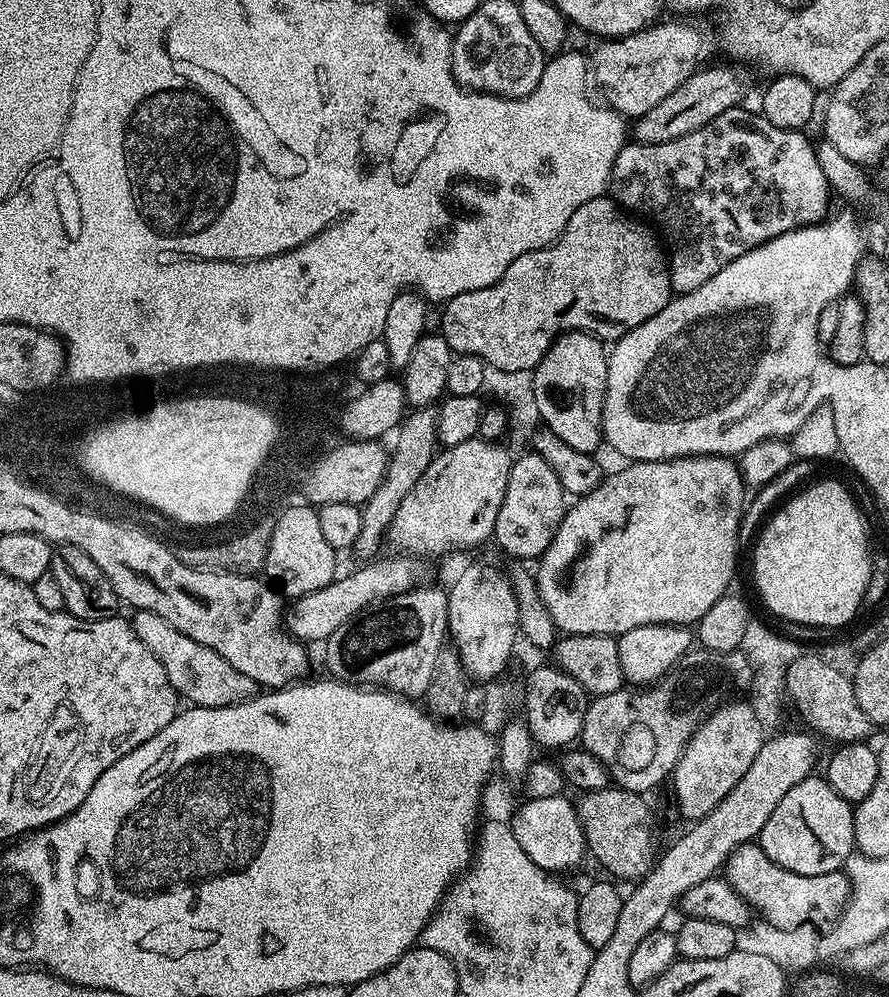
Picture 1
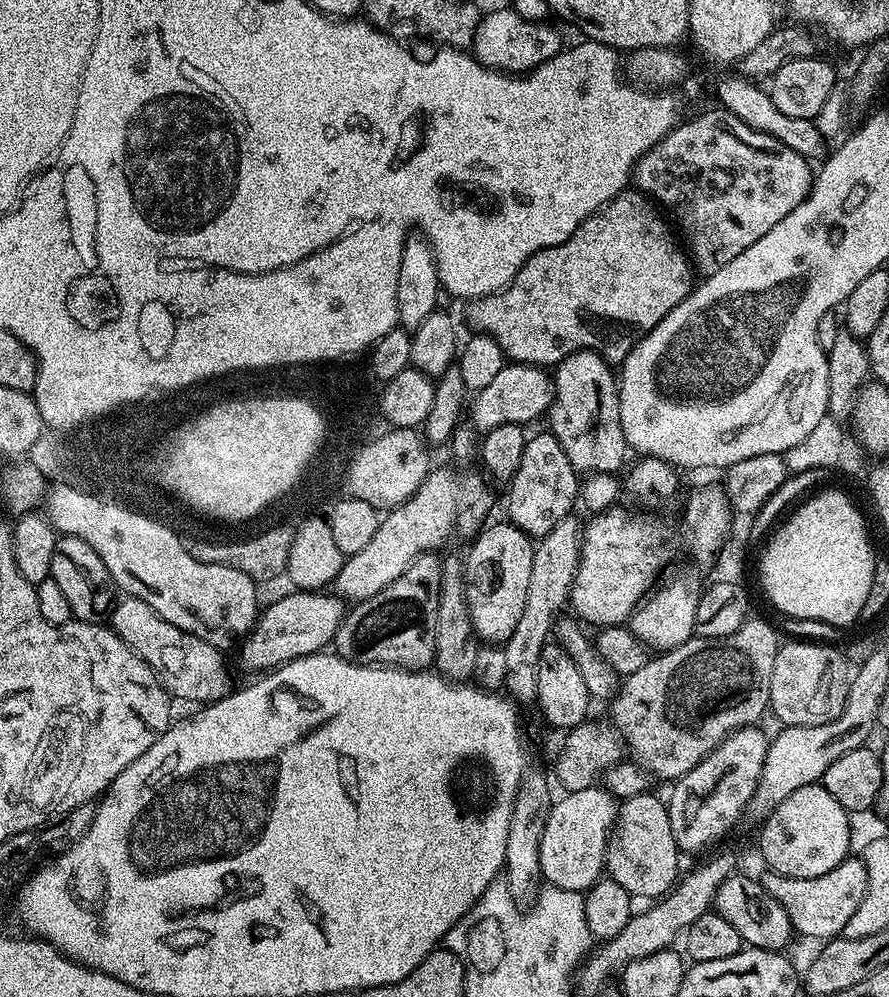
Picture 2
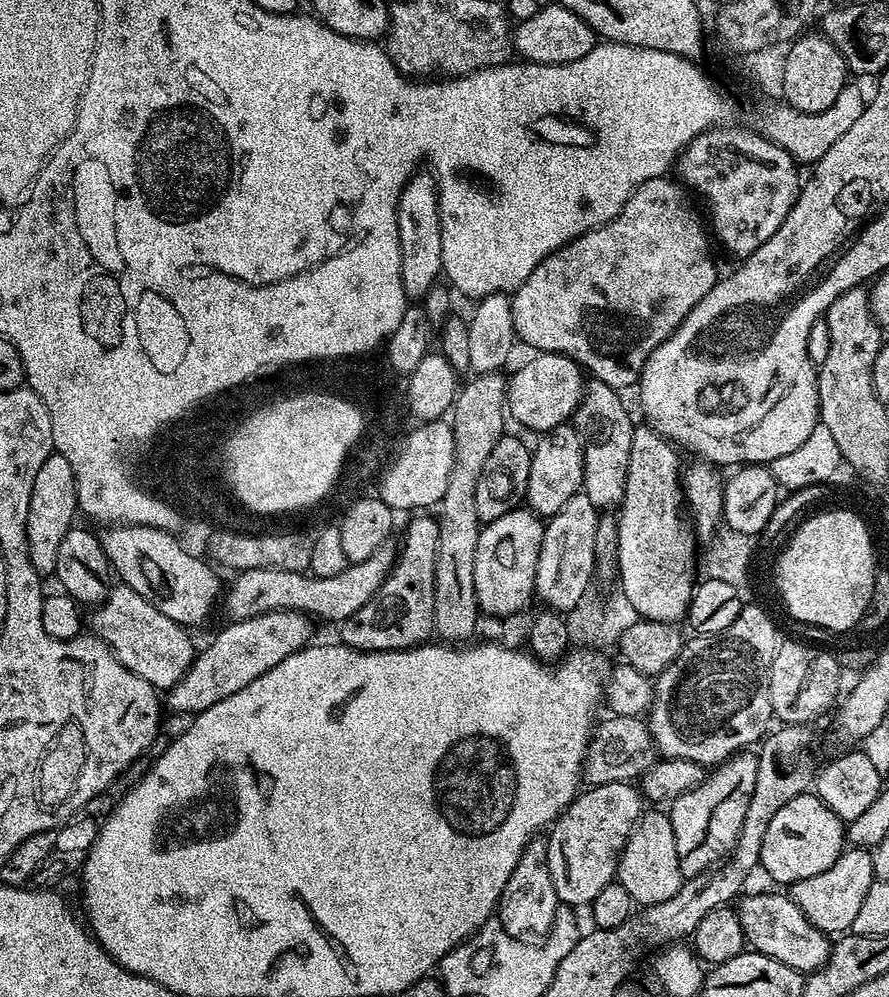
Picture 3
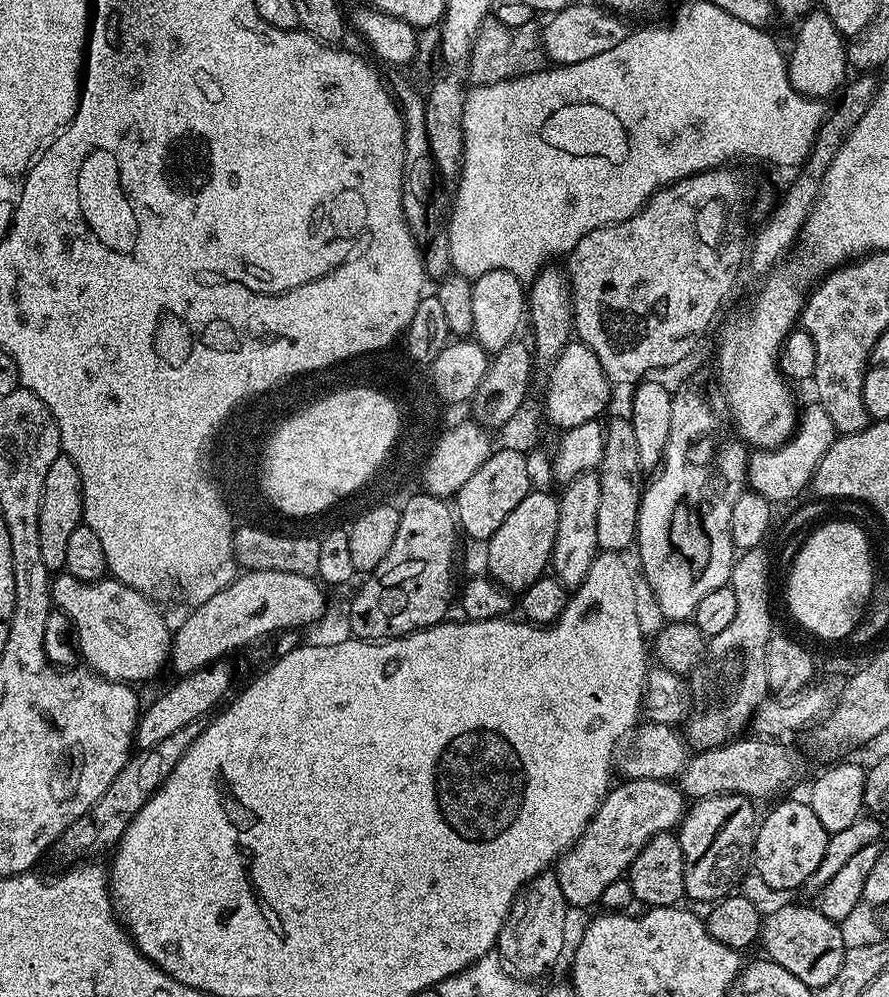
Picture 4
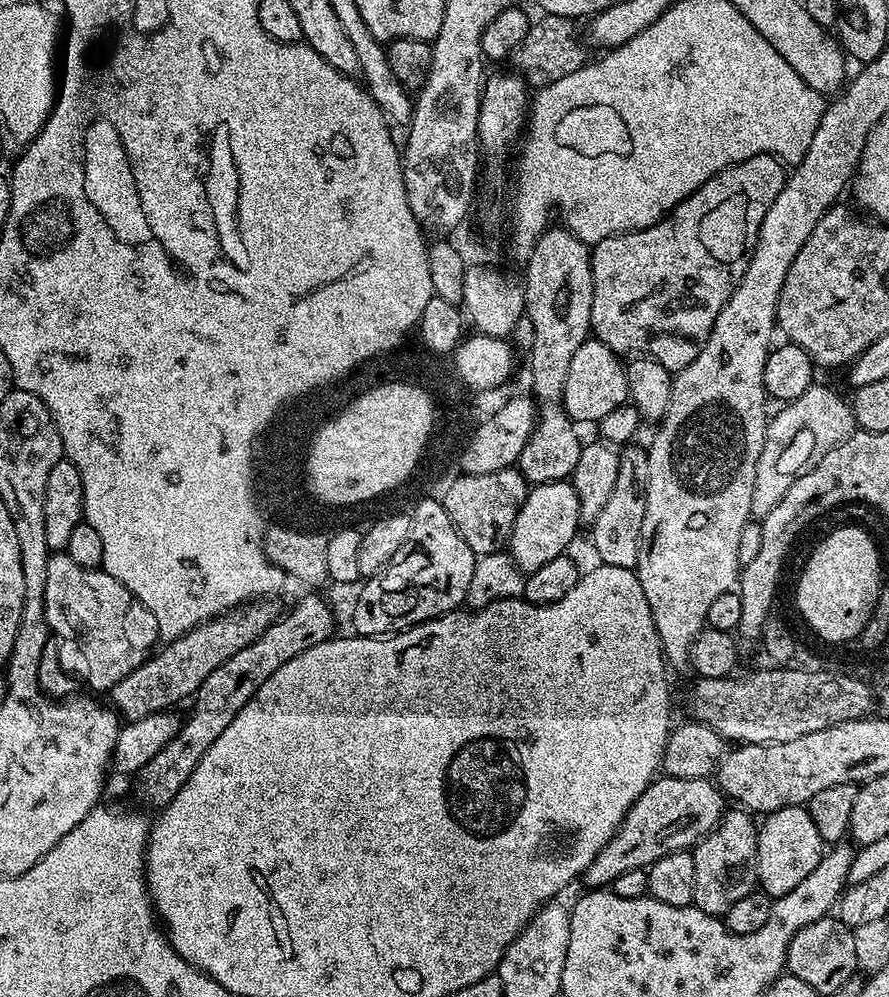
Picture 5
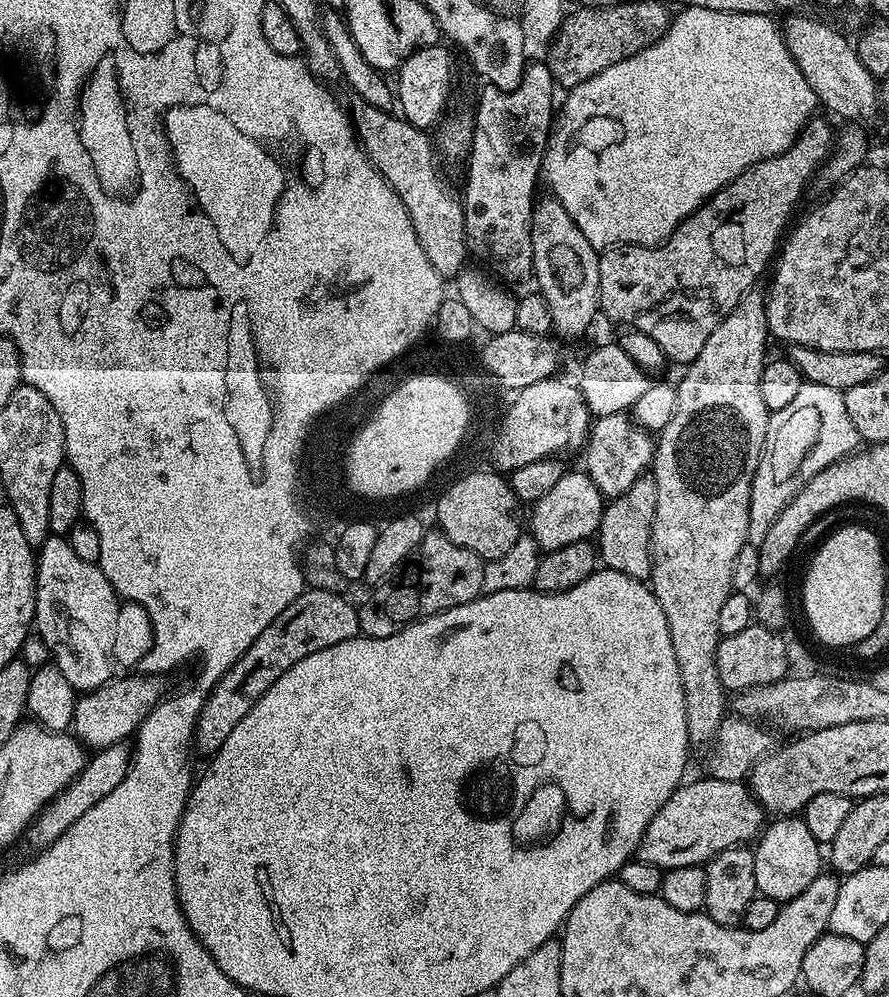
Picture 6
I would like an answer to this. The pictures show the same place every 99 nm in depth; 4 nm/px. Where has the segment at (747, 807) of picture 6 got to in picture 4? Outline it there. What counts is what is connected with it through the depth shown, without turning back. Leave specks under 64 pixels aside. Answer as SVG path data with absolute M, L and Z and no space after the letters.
M625 779L620 783L609 789L579 840L557 861L555 876L565 900L575 909L595 905L602 891L631 869L648 841L658 833L673 831L688 809L684 793L671 781Z

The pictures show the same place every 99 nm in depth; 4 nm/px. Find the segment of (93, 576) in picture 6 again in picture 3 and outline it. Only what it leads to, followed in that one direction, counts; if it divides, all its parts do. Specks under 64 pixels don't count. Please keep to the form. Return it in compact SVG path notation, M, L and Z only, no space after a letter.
M127 586L119 587L113 587L103 602L91 609L91 631L108 645L126 670L138 674L138 678L146 678L146 682L153 684L157 690L173 688L196 657L197 649L192 648L189 629L174 622L174 618L166 618L166 614L162 614L158 606L146 602L142 594Z

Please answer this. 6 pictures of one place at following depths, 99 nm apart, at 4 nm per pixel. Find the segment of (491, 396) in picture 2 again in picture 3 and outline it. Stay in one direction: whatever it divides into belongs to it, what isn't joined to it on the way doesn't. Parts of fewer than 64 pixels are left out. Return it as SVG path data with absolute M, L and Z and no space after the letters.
M536 352L533 357L507 379L506 408L511 419L513 416L522 427L543 434L575 417L580 399L584 397L586 373L575 360L557 352Z

